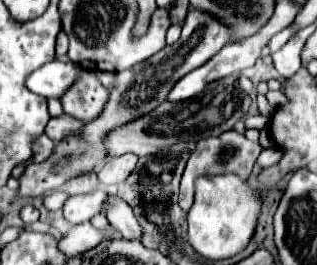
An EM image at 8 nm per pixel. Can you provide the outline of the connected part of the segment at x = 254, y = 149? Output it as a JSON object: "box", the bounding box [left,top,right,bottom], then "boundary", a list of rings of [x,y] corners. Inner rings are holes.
{"box":[179,129,261,211],"boundary":[[[231,129],[219,137],[207,137],[197,141],[195,151],[191,153],[187,167],[183,171],[183,179],[181,179],[181,195],[179,195],[179,205],[183,211],[189,211],[191,203],[193,203],[193,183],[199,175],[217,175],[217,173],[239,173],[239,177],[249,177],[251,169],[257,161],[261,153],[261,145],[249,141],[243,133]]]}

